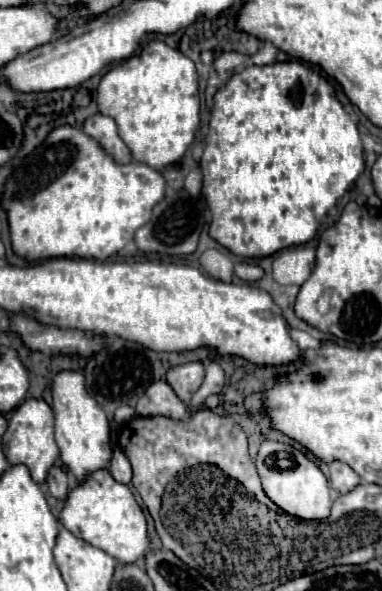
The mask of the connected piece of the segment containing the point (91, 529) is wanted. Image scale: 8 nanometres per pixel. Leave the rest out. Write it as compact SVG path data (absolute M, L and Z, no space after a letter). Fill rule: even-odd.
M108 471L92 473L86 483L74 487L68 493L64 509L60 513L60 523L92 547L98 547L112 555L122 565L144 561L150 551L148 521L144 517L144 511L136 503L134 493L128 489L128 485L114 481Z

